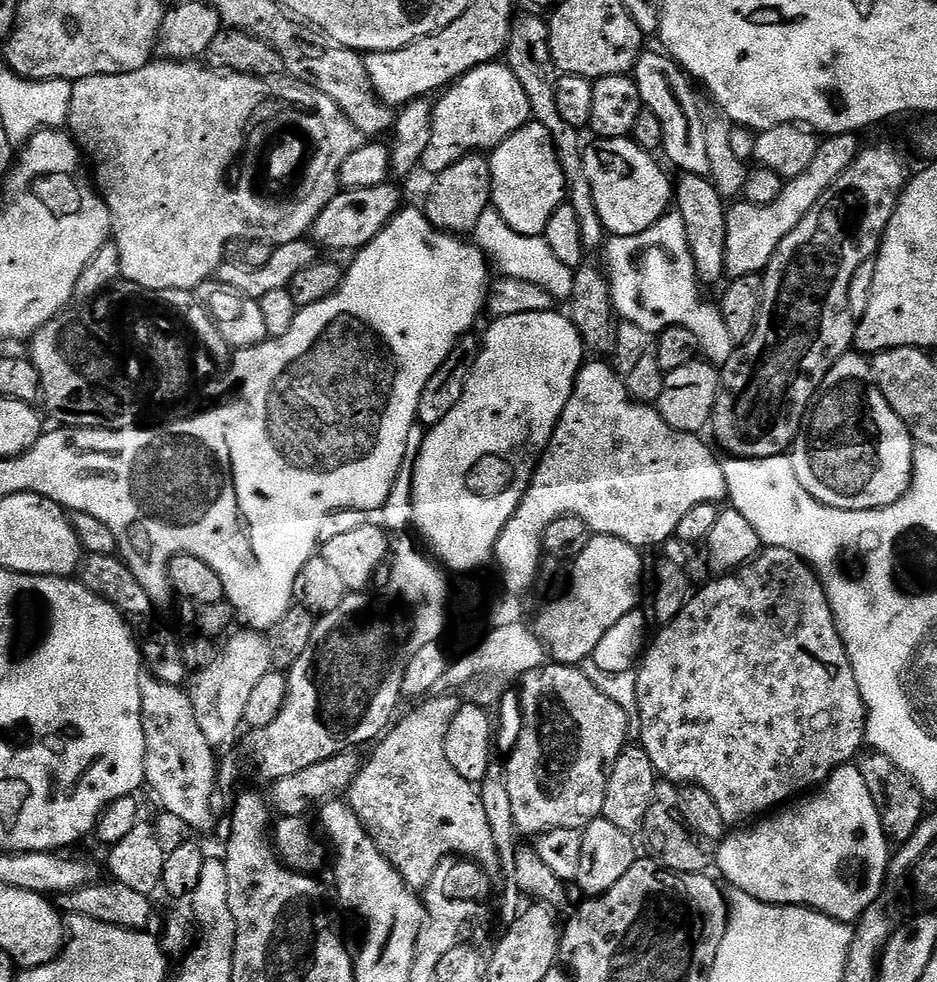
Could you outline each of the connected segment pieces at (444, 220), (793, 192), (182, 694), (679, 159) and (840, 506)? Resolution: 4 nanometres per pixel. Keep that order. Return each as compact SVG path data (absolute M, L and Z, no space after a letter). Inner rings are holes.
M484 154L463 156L454 166L435 173L428 197L422 203L424 217L432 225L453 234L475 233L478 222L489 211L492 203L492 175L488 165L489 157Z
M844 132L841 136L828 136L821 139L818 150L814 154L814 162L810 162L810 166L806 166L806 170L802 170L802 174L798 174L792 180L787 181L782 194L778 194L778 198L774 202L770 202L766 206L736 202L740 204L734 205L733 208L731 205L727 209L724 271L729 277L755 276L763 273L769 262L774 258L778 246L782 246L782 238L786 238L786 234L790 234L790 230L794 230L794 226L798 226L798 222L802 222L802 218L806 218L806 214L810 214L810 210L816 204L816 199L854 162L857 152L862 147L861 141L858 142L856 139L857 137L851 132Z
M151 678L140 681L142 730L146 738L144 779L163 811L182 818L193 833L212 828L212 795L218 792L218 756L195 722L189 693L183 687Z
M663 51L641 52L636 60L634 79L644 108L658 118L664 139L663 155L668 155L667 163L680 168L681 173L692 172L695 176L707 177L710 170L710 157L706 155L705 117L700 116L700 104L692 93L693 81L687 72Z
M845 354L822 378L804 412L790 455L798 482L818 502L838 510L874 510L898 502L912 484L914 441L890 402L872 383L872 365L863 355Z

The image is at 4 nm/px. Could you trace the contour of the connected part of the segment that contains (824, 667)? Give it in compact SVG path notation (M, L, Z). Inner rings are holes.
M765 547L756 559L744 567L737 568L727 576L717 576L709 581L701 592L693 591L682 611L669 624L663 625L656 637L651 637L635 669L640 723L638 744L646 750L646 754L650 754L650 762L657 770L684 768L683 779L689 784L698 785L706 794L710 794L710 798L714 798L714 806L718 806L725 825L740 826L753 818L763 817L779 809L797 794L819 788L830 778L830 774L834 774L834 770L838 770L838 766L853 763L861 755L866 744L864 731L868 713L864 711L860 687L854 678L852 663L844 648L844 639L841 638L840 631L836 628L836 620L832 617L832 607L828 605L824 585L820 583L819 576L812 571L811 564L805 562L801 553L792 552L789 548Z

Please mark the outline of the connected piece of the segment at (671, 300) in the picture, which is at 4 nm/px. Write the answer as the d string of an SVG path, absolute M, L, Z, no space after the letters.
M672 210L662 217L650 230L642 230L642 234L633 236L609 235L606 240L606 275L612 285L612 306L621 321L638 326L643 332L659 334L668 328L685 328L696 340L697 349L709 364L722 366L731 358L734 341L730 338L730 330L726 330L726 322L722 322L722 314L715 303L704 300L702 285L696 279L696 267L690 254L690 246L686 242L686 226L682 226L679 212Z

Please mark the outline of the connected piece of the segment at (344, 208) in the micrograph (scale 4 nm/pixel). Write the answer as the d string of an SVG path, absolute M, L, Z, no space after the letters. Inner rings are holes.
M392 182L369 188L345 188L330 198L330 202L326 202L326 210L322 210L312 224L310 239L317 249L329 248L332 252L355 254L386 227L401 204L400 192Z

